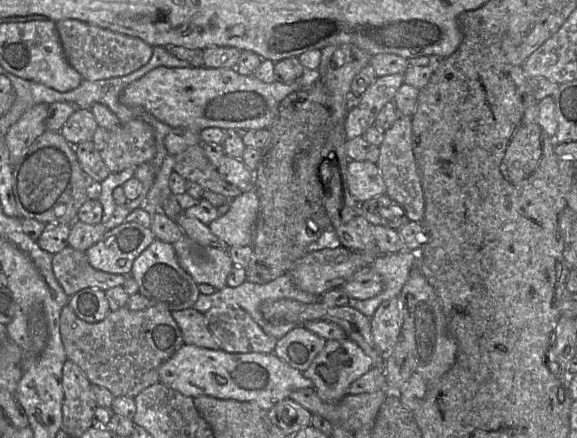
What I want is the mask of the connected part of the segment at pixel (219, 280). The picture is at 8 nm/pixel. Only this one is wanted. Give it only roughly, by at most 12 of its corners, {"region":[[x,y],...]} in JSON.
{"region":[[185,236],[172,245],[197,284],[227,286],[234,264],[225,248]]}

